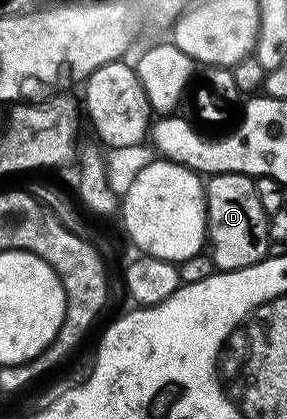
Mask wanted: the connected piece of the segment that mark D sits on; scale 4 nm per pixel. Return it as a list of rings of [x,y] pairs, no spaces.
[[[217,173],[205,182],[208,251],[221,272],[240,270],[269,254],[268,214],[258,200],[255,180],[244,173]]]

